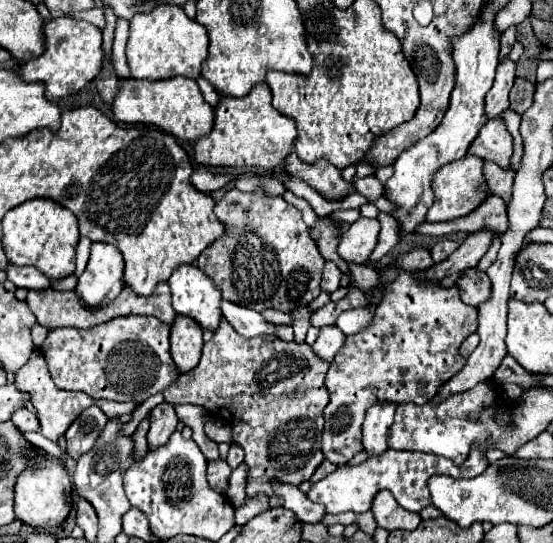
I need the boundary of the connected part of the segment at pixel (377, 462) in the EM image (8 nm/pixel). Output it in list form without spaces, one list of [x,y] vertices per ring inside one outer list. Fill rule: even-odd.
[[[476,445],[472,447],[472,455],[460,467],[454,463],[448,463],[448,459],[438,457],[438,455],[386,449],[382,455],[374,455],[360,465],[338,467],[334,473],[326,475],[324,479],[320,479],[318,483],[314,483],[310,487],[308,499],[314,503],[322,503],[326,507],[326,513],[346,513],[346,511],[364,513],[370,509],[374,495],[382,489],[388,489],[388,491],[392,491],[392,495],[398,499],[398,503],[404,509],[418,513],[420,509],[430,505],[430,493],[426,487],[426,481],[430,475],[444,473],[444,475],[452,475],[452,477],[474,477],[474,475],[480,475],[486,467],[488,467],[486,455],[480,449],[476,449]]]

